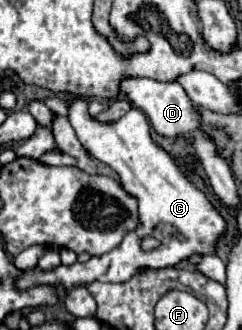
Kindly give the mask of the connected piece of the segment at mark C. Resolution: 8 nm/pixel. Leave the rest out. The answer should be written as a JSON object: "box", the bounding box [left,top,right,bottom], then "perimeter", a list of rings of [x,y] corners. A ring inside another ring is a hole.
{"box":[18,99,226,289],"perimeter":[[[74,99],[70,103],[68,119],[88,153],[92,153],[98,161],[110,165],[118,175],[124,191],[138,199],[138,221],[140,225],[126,233],[122,243],[102,257],[92,257],[86,263],[74,263],[72,267],[60,265],[54,271],[42,271],[38,267],[24,271],[18,279],[18,289],[34,287],[36,283],[48,285],[88,285],[92,281],[110,281],[122,283],[138,275],[144,269],[164,269],[176,267],[180,261],[190,259],[192,255],[214,255],[216,243],[226,231],[226,219],[218,213],[218,209],[208,201],[208,197],[196,189],[184,173],[174,165],[170,155],[160,149],[150,137],[150,123],[146,115],[132,107],[124,117],[114,123],[98,123],[86,113],[86,101]],[[154,237],[160,241],[156,249],[144,251],[142,239]]]}

